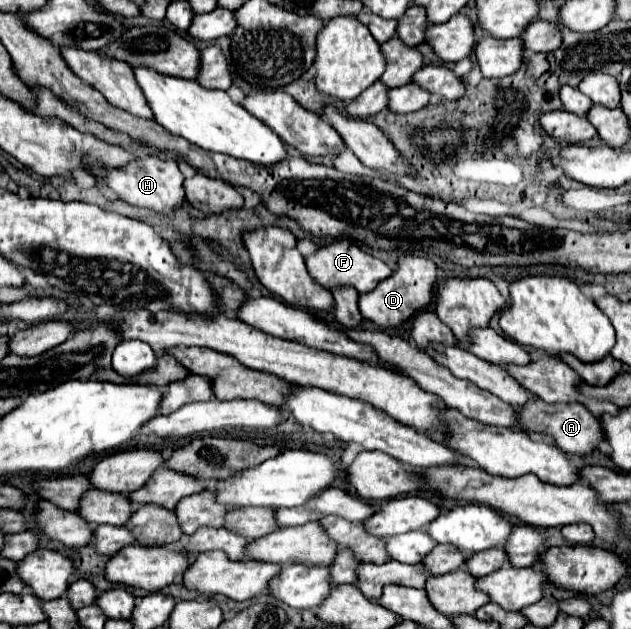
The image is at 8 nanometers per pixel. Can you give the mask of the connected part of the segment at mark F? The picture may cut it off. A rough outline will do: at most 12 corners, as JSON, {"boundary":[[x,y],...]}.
{"boundary":[[348,238],[318,248],[306,266],[328,290],[370,292],[392,274]]}

